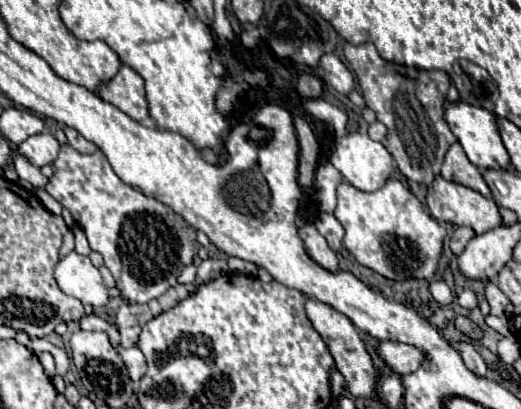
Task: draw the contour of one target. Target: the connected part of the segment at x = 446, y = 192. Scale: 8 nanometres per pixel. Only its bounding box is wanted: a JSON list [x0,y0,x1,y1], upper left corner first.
[427,176,503,234]

